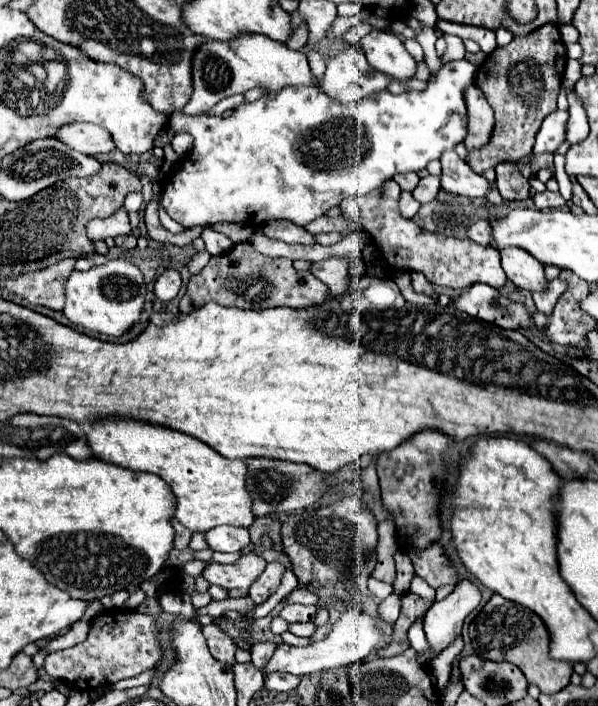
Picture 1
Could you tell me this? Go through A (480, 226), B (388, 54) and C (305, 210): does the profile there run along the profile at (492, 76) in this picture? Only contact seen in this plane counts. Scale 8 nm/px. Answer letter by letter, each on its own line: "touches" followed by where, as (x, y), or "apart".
A: apart
B: apart
C: touches (475, 76)

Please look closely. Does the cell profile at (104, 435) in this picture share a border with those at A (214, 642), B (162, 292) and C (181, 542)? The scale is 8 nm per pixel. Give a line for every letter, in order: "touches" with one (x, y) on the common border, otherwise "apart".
A: apart
B: apart
C: touches (184, 525)

